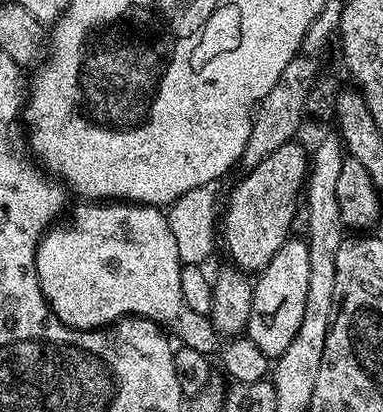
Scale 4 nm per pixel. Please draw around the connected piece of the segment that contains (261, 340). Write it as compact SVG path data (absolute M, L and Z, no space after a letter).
M290 238L285 241L285 245L267 262L267 266L262 268L256 277L253 286L253 305L249 315L249 326L247 338L263 350L271 358L279 357L287 346L291 346L291 338L299 334L299 322L303 322L303 310L307 306L307 282L311 279L311 254L309 253L308 243L301 238Z

